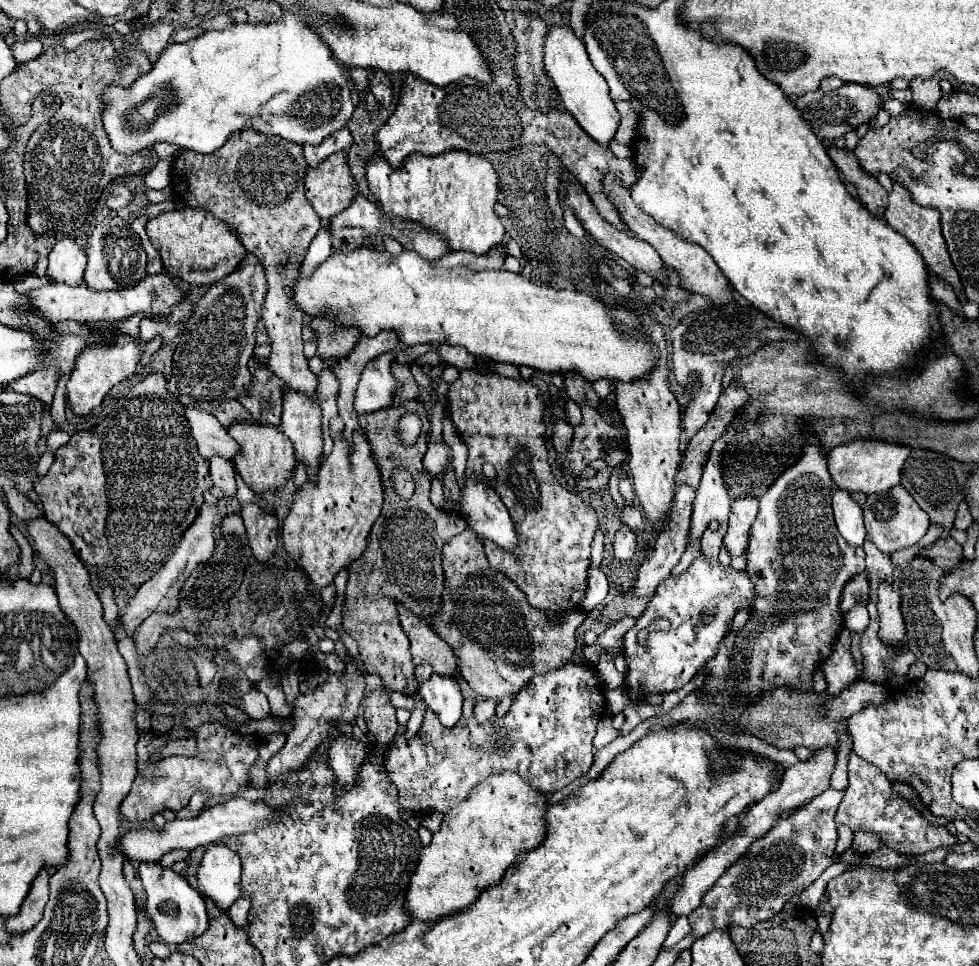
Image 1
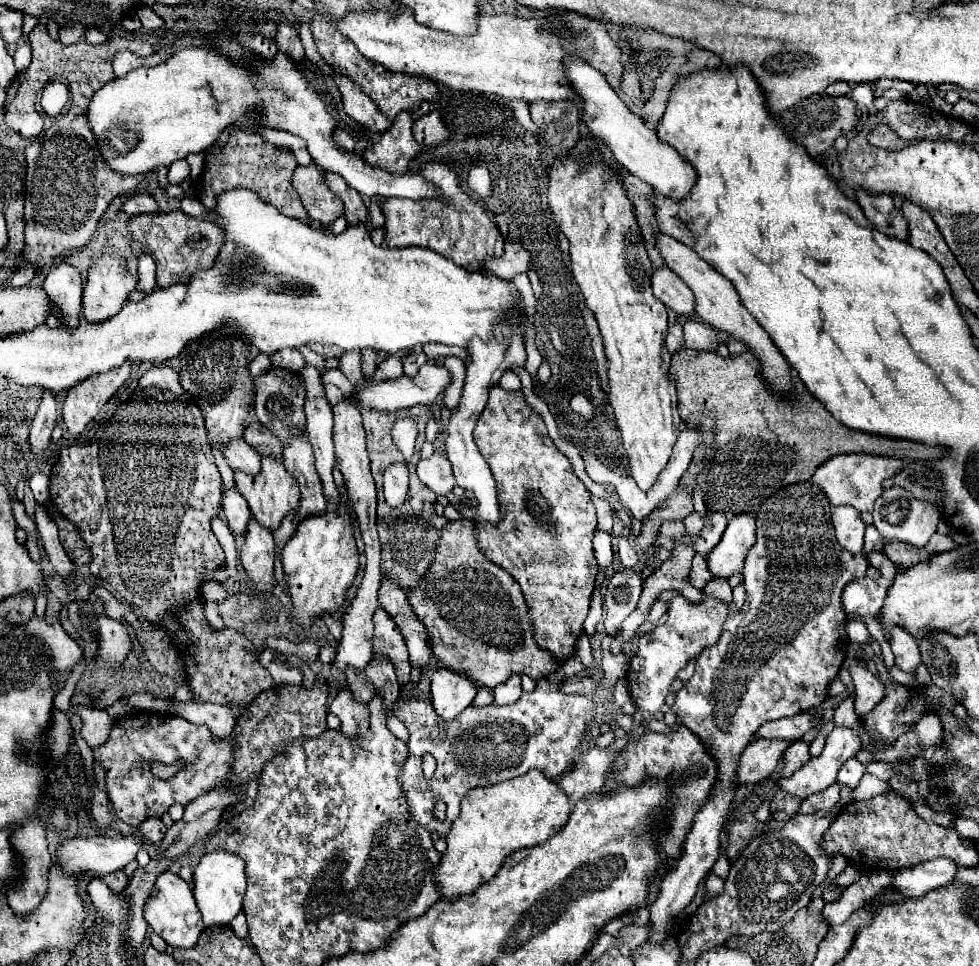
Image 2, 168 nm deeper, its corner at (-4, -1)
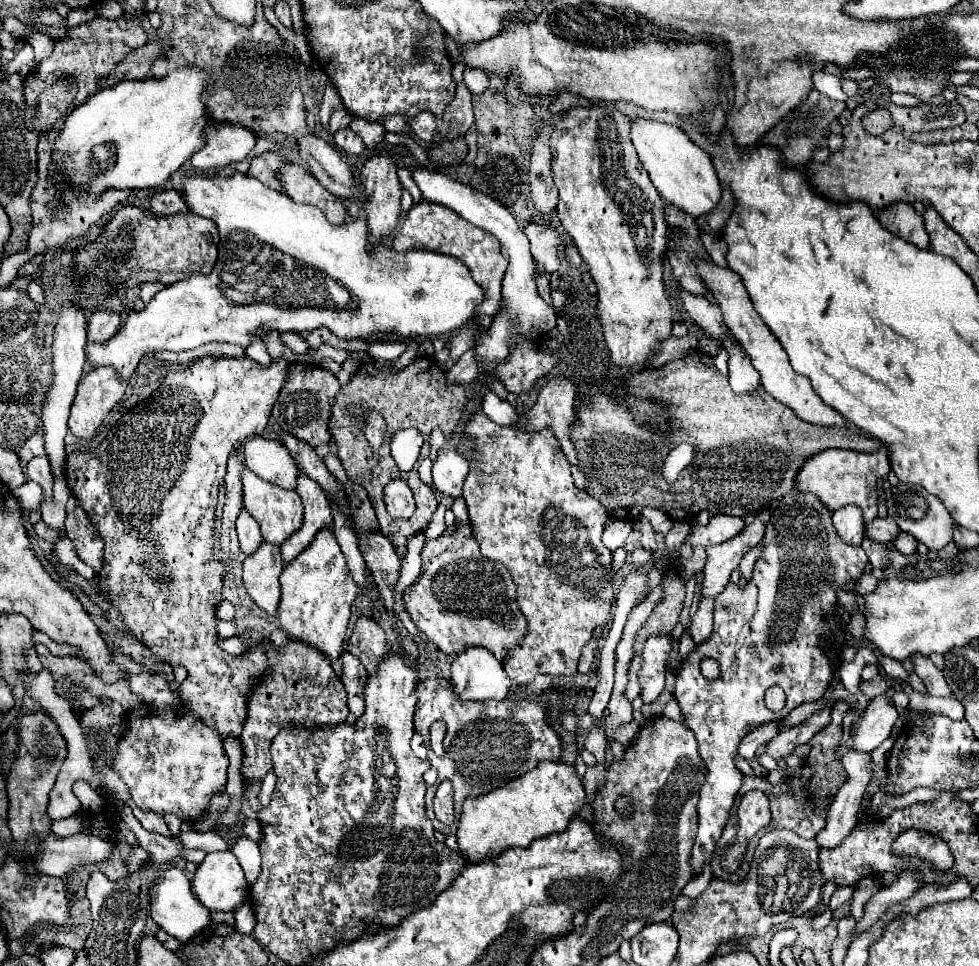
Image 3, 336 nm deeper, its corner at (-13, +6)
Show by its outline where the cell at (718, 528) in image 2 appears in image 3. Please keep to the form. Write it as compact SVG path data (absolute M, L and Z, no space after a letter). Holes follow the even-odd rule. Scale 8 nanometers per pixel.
M717 514L717 516L711 516L709 524L705 524L705 526L695 524L687 536L687 544L693 548L715 546L715 544L721 544L721 542L733 538L743 526L745 526L745 520L741 520L739 516Z

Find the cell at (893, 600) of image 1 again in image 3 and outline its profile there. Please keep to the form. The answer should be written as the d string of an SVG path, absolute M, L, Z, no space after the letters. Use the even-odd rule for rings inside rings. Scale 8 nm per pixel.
M915 654L911 660L913 660L913 666L915 666L915 674L925 682L929 694L951 696L951 690L949 690L945 678L943 678L943 672L929 660L929 656Z

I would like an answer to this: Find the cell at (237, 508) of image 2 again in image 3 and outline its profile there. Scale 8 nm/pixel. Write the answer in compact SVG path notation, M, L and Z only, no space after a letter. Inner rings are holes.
M245 508L241 510L241 514L239 514L239 518L237 518L237 536L239 536L241 550L243 550L245 554L251 554L251 552L257 550L257 546L263 542L257 520L255 520L249 512L245 512Z

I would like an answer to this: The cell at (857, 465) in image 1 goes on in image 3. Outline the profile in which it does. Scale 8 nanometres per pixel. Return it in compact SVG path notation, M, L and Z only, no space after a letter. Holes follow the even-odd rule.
M825 450L809 458L801 466L801 472L797 474L797 488L803 492L817 494L821 502L831 510L855 504L863 510L865 522L871 522L877 516L877 502L879 502L877 482L879 478L887 476L889 470L891 470L891 462L887 450L873 452L873 454L855 452L855 450Z

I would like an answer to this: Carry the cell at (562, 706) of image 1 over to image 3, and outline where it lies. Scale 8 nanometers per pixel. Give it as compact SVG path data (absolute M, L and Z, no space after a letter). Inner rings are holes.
M423 678L417 684L417 706L415 706L415 732L425 738L429 746L429 726L435 720L447 724L445 736L445 754L437 762L439 780L451 780L455 790L455 822L451 826L443 826L433 816L433 796L437 784L427 788L425 804L427 816L431 818L435 830L443 834L457 832L457 818L461 816L461 808L465 798L473 798L479 794L487 794L499 786L505 786L509 780L519 778L521 774L533 770L541 760L559 762L563 754L561 738L549 724L547 704L535 700L485 700L483 704L461 704L461 700L453 700L453 692L449 692L449 680L445 678Z

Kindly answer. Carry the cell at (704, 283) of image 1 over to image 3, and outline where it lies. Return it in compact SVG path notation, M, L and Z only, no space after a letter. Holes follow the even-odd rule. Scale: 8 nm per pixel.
M695 260L695 268L701 276L701 280L705 282L705 286L709 288L711 296L715 298L715 302L719 304L721 312L723 312L723 322L725 326L731 330L731 334L737 338L737 342L743 346L743 350L749 354L755 370L761 374L761 384L763 388L781 404L787 404L799 418L803 418L805 422L811 424L819 424L819 426L835 426L841 428L847 424L847 420L835 412L831 406L823 404L823 400L815 394L815 390L811 388L811 382L807 376L797 374L787 358L787 352L783 350L781 342L773 336L773 332L767 328L767 324L761 320L761 316L755 312L751 298L743 286L743 280L739 274L735 274L729 268L721 268L713 262L707 260Z

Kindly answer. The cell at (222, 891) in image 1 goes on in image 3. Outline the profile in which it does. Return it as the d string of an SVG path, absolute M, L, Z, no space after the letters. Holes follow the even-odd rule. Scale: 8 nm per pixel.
M225 850L225 852L211 852L205 856L205 860L199 864L199 868L195 872L191 888L193 888L193 894L197 896L197 900L211 912L233 912L233 910L237 910L237 906L241 906L245 902L249 884L245 880L245 874L243 874L241 864L235 858L235 854Z

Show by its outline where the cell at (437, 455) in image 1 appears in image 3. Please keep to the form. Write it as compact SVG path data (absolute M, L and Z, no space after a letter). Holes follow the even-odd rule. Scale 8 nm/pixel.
M441 450L433 464L433 484L443 494L459 498L467 472L469 462L457 450Z

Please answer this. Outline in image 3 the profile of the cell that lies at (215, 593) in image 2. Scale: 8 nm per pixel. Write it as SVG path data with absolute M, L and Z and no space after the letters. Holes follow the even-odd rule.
M263 542L243 562L243 586L251 600L267 614L275 614L281 598L279 574L283 570L283 558L277 544Z

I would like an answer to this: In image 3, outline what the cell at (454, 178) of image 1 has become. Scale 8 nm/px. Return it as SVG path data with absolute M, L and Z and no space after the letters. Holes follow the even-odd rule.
M419 202L409 210L403 226L397 230L393 248L397 252L407 252L409 248L427 248L449 256L453 254L455 258L463 260L463 264L471 270L473 280L477 280L477 284L485 288L485 300L477 310L477 324L489 324L489 320L493 320L497 308L501 306L501 278L507 270L507 258L501 254L501 246L497 244L497 238L493 234L473 226L471 222L465 222L461 216L457 216L457 212L441 204Z

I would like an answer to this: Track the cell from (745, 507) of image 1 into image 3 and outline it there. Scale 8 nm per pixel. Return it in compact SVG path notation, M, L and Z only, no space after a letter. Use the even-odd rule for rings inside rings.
M755 518L753 522L745 524L745 528L719 546L709 546L709 556L703 568L705 582L703 582L703 596L719 596L723 588L729 584L729 576L733 570L739 568L741 558L747 550L757 546L763 540L765 524Z

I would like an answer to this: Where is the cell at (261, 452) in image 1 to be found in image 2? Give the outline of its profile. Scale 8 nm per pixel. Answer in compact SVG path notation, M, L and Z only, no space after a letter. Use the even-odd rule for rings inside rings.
M262 457L262 471L260 471L260 475L252 477L252 475L246 475L242 471L236 471L234 481L236 481L236 489L248 501L248 507L252 511L252 517L262 527L266 527L270 531L276 531L280 527L282 519L298 507L298 501L300 501L298 483L296 483L296 479L292 475L286 473L282 461L276 461L272 457Z

